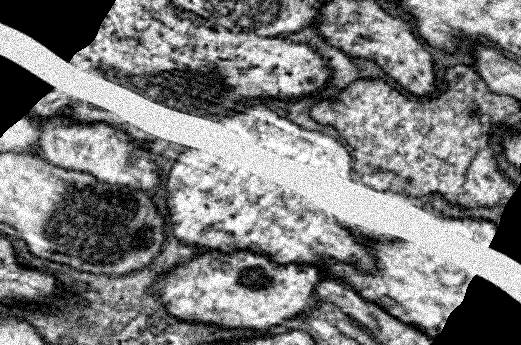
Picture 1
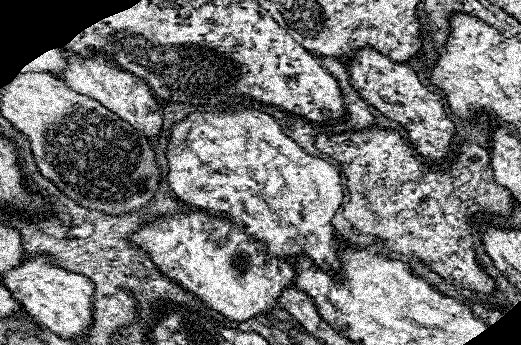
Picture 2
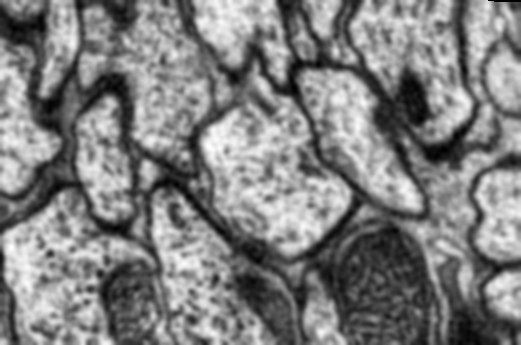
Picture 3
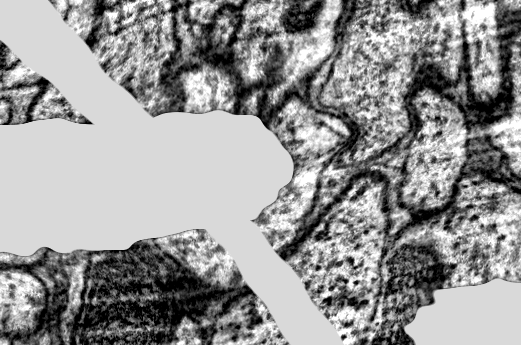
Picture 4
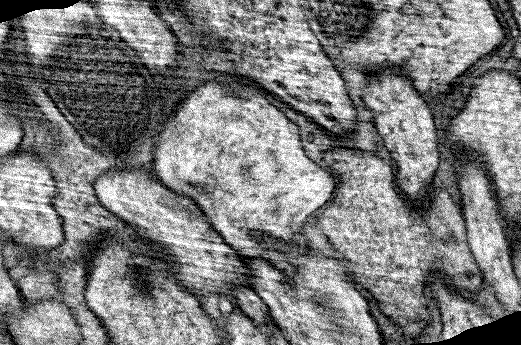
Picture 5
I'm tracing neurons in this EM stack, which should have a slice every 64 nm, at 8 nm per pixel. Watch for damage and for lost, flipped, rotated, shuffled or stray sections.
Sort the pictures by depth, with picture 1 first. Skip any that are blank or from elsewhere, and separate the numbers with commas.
1, 2, 3, 5, 4

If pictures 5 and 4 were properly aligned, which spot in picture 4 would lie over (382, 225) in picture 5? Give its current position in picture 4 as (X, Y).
(383, 68)

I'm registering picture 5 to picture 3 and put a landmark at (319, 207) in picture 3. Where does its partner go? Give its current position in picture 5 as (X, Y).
(187, 144)

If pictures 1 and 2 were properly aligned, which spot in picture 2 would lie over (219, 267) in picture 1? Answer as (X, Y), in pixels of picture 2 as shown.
(210, 235)

